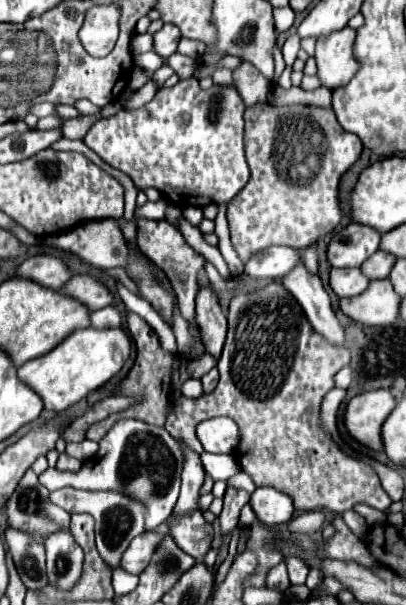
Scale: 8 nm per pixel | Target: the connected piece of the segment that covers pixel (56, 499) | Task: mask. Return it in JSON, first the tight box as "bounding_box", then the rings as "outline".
{"bounding_box":[51,488,145,566],"outline":[[[59,488],[55,492],[51,492],[51,500],[53,504],[61,506],[63,510],[69,510],[69,514],[75,512],[87,512],[95,518],[95,542],[97,542],[97,550],[101,554],[101,558],[111,564],[117,566],[121,560],[121,554],[125,552],[125,548],[129,546],[129,542],[145,532],[145,504],[137,498],[131,498],[127,494],[115,492],[115,490],[77,490],[77,488]]]}

